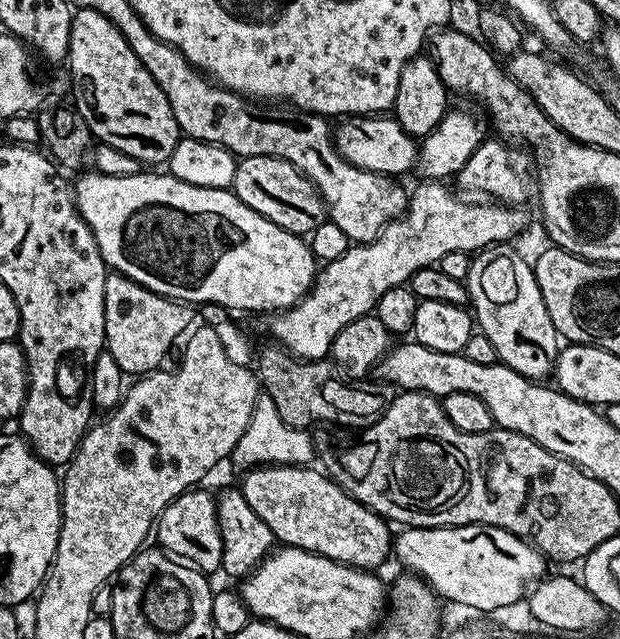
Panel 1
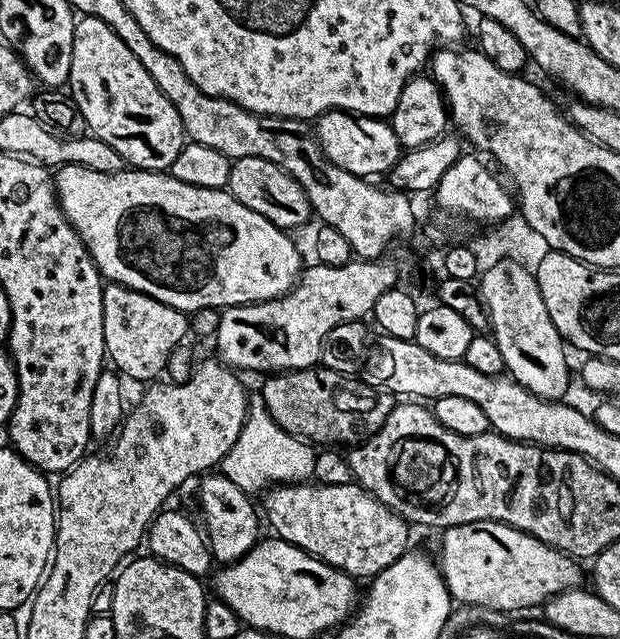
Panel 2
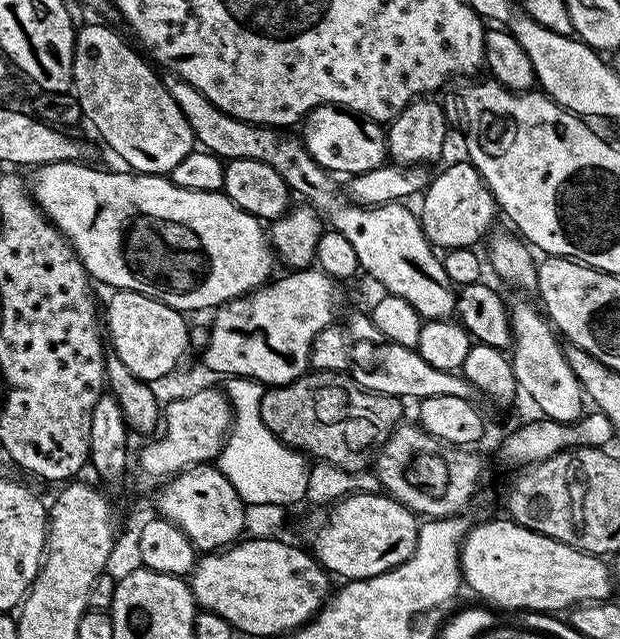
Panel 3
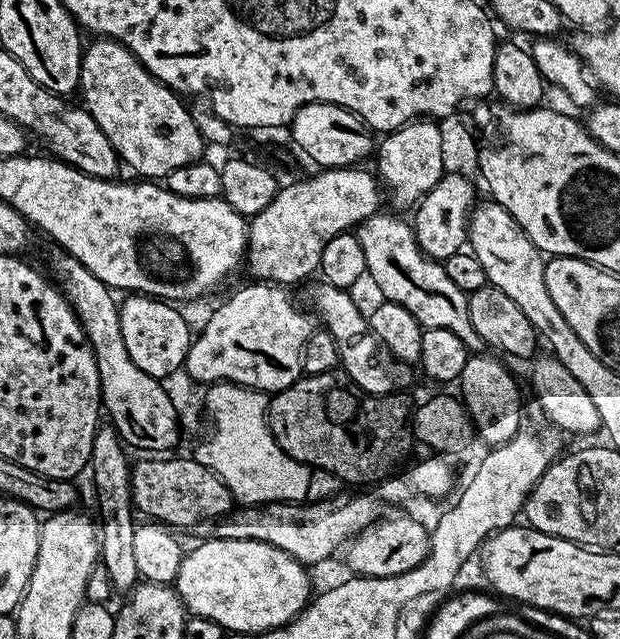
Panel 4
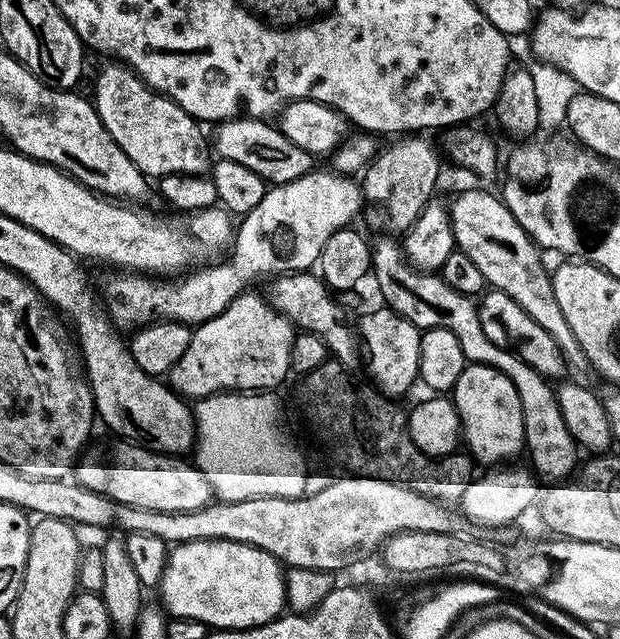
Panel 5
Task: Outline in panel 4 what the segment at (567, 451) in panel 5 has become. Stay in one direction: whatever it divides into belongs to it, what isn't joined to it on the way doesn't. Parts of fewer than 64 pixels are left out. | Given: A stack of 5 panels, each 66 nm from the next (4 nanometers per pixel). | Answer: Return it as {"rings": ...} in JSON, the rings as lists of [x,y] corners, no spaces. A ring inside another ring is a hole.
{"rings":[[[377,214],[361,222],[355,229],[354,234],[358,238],[358,242],[362,242],[362,254],[366,254],[367,275],[370,280],[372,276],[377,290],[384,295],[381,297],[387,303],[397,304],[406,310],[410,310],[410,314],[414,314],[414,318],[420,323],[421,329],[449,328],[454,334],[458,334],[458,338],[462,338],[462,342],[468,347],[469,353],[479,353],[485,347],[484,339],[472,328],[466,293],[458,290],[458,286],[454,286],[454,282],[450,282],[450,278],[446,274],[441,261],[431,260],[421,250],[416,241],[413,225],[409,221],[407,224],[406,221],[399,220],[396,216]]]}

